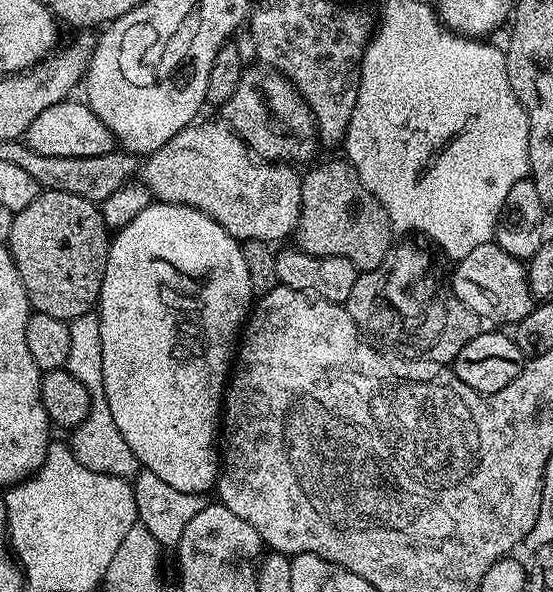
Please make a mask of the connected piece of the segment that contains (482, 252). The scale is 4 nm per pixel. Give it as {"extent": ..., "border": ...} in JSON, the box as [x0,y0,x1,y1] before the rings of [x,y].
{"extent":[450,242,534,326],"border":[[[495,242],[474,246],[470,254],[455,261],[454,267],[452,280],[450,276],[452,292],[470,310],[474,310],[481,321],[493,320],[496,326],[514,326],[532,312],[534,297],[528,285],[525,261],[506,254],[506,250],[499,248]]]}

